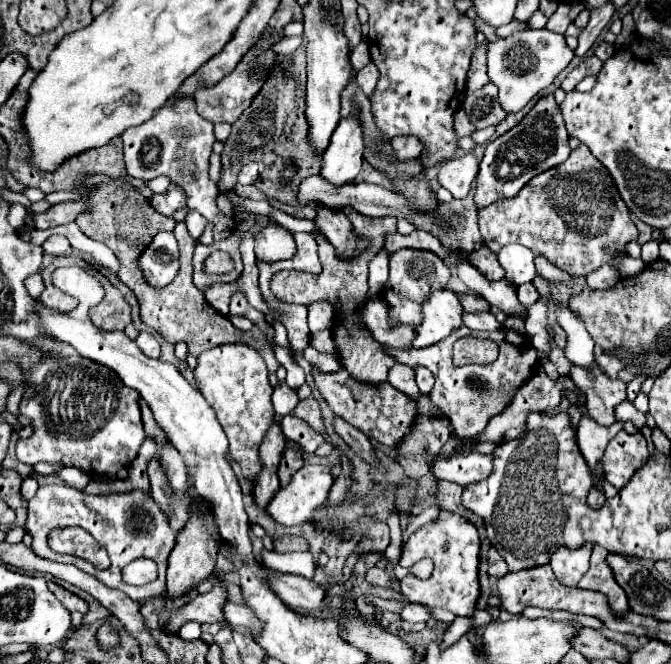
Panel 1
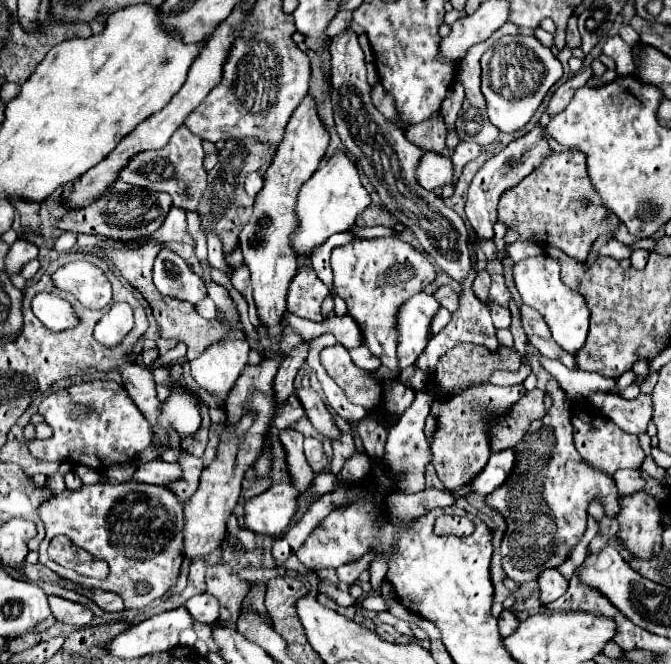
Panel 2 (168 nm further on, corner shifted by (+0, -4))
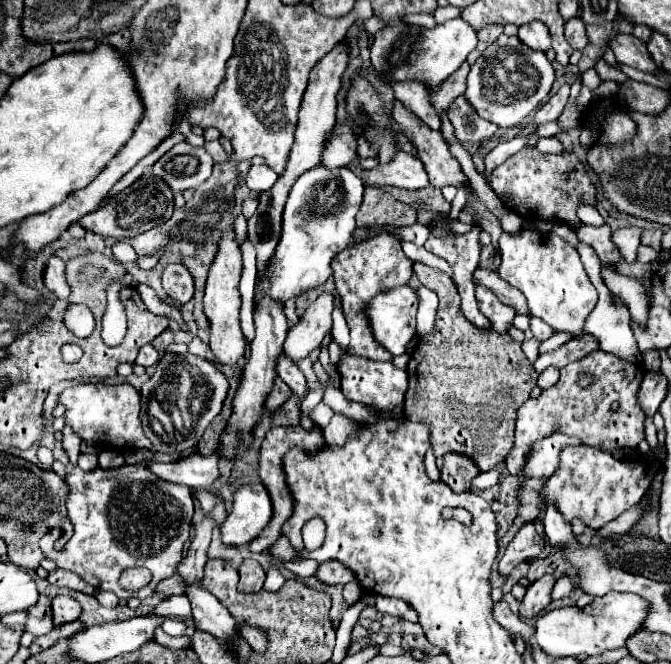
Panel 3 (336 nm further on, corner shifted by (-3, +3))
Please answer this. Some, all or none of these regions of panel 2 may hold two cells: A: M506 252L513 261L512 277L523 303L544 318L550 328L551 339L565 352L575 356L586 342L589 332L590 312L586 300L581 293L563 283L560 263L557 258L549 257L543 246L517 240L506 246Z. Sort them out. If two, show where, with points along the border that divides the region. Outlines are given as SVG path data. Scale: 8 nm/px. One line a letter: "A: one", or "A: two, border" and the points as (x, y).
A: two, border (543, 250), (539, 254), (523, 256), (513, 262)

